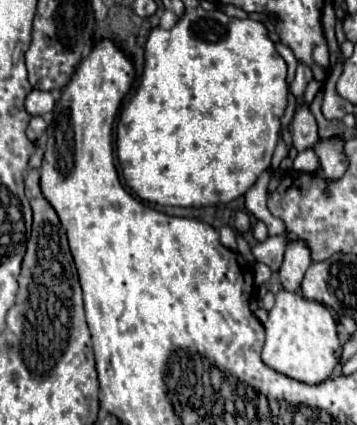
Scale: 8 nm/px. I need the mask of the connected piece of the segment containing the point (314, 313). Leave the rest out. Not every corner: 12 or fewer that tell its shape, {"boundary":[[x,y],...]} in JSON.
{"boundary":[[279,291],[263,363],[301,383],[331,377],[341,343],[319,301]]}

